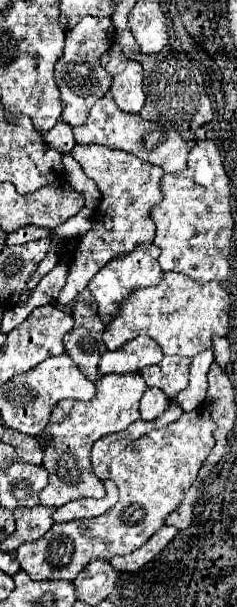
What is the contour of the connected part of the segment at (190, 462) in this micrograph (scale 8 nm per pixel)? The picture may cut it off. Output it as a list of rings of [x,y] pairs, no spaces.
[[[198,407],[196,411],[184,413],[178,421],[170,423],[168,427],[150,431],[148,435],[144,435],[144,437],[136,439],[134,443],[130,443],[110,463],[110,479],[120,489],[118,503],[110,511],[100,515],[100,517],[82,519],[82,521],[78,519],[78,521],[68,521],[68,523],[54,523],[52,529],[44,537],[40,537],[38,541],[20,545],[16,549],[16,557],[18,557],[20,567],[34,581],[42,581],[42,579],[68,579],[68,581],[74,581],[76,575],[88,565],[90,559],[94,559],[94,557],[112,559],[114,555],[128,555],[128,553],[136,551],[138,547],[142,547],[164,525],[166,515],[180,507],[180,503],[184,499],[184,493],[196,481],[204,459],[208,457],[208,453],[214,447],[214,435],[212,435],[214,429],[216,429],[216,423],[212,421],[210,411],[206,407]]]

